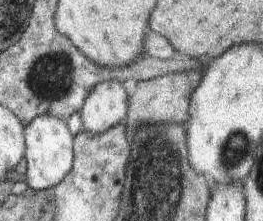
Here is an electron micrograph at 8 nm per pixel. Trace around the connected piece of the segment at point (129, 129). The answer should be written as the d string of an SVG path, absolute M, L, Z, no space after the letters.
M189 69L137 83L136 93L129 97L128 111L123 122L128 137L131 137L140 127L152 125L152 123L187 124L190 98L198 87L202 74L198 69Z

